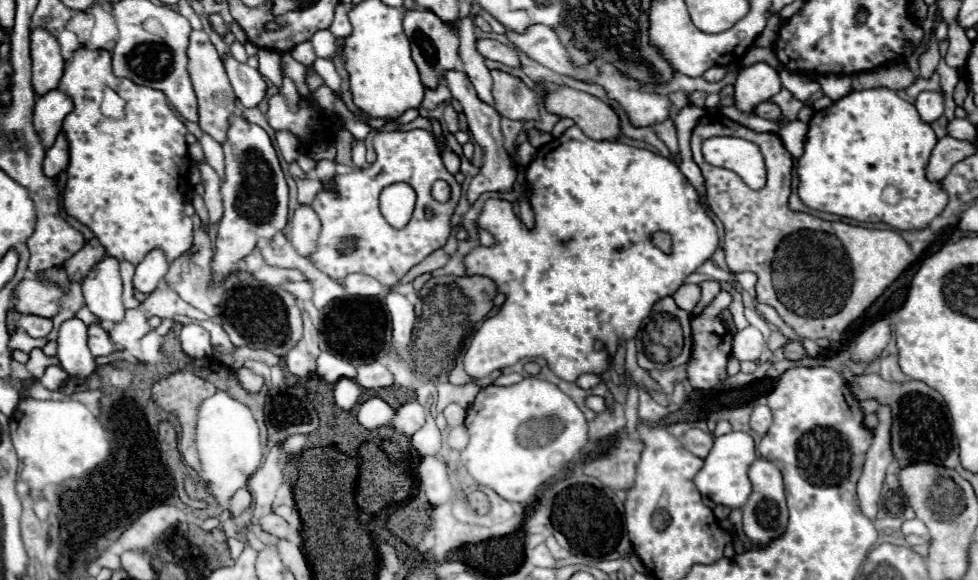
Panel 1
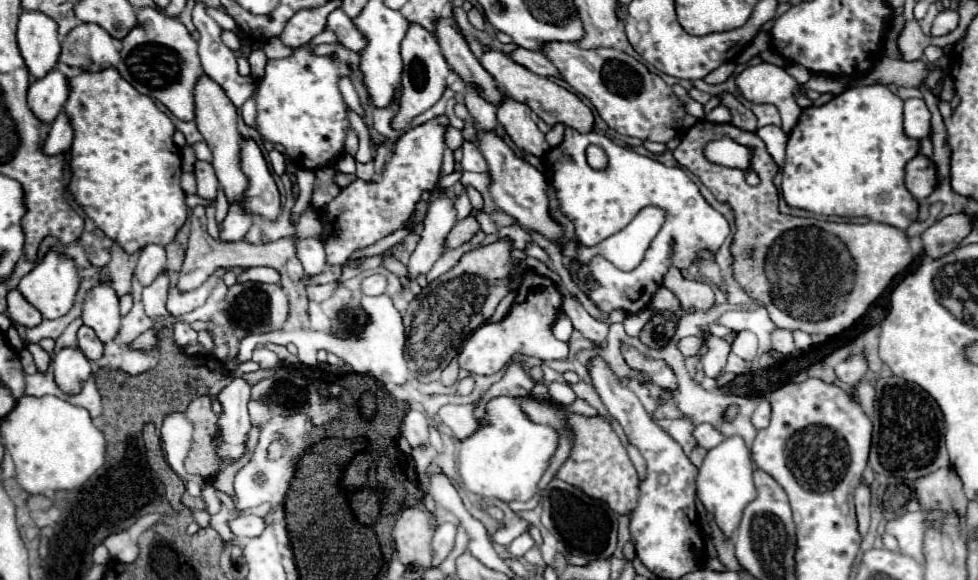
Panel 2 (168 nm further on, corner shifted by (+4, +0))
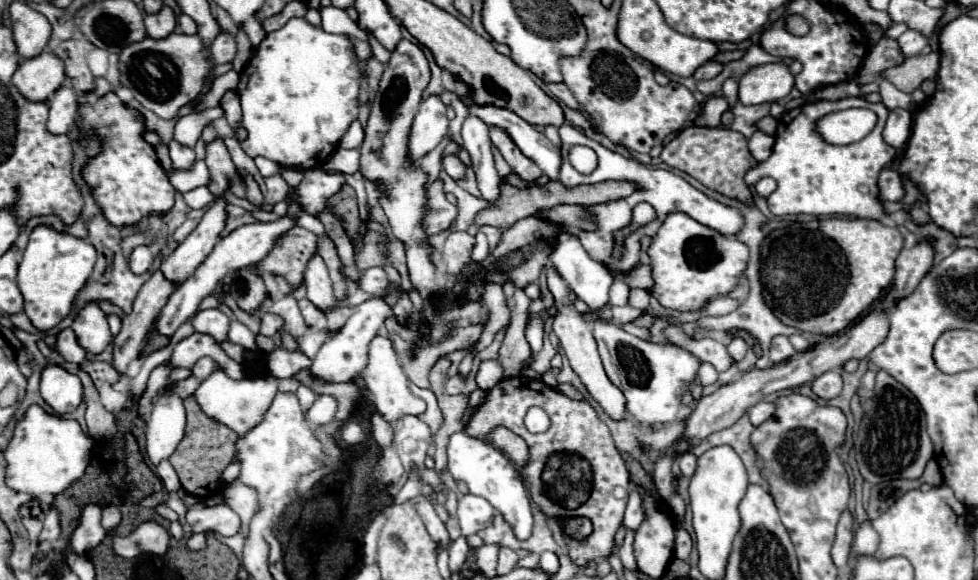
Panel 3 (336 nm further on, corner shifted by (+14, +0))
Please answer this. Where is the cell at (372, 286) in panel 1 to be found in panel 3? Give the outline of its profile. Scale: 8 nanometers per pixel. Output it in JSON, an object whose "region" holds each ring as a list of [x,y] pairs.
{"region":[[[370,267],[362,273],[362,289],[370,295],[386,295],[390,289],[390,279],[382,267]]]}

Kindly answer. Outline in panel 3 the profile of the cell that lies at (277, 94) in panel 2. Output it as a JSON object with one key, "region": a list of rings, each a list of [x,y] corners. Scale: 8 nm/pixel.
{"region":[[[304,17],[290,19],[282,29],[272,31],[254,49],[254,57],[240,73],[236,93],[242,105],[240,125],[246,129],[246,139],[240,147],[254,159],[266,157],[284,167],[314,169],[326,163],[332,151],[336,151],[340,137],[346,133],[350,123],[358,119],[358,89],[362,81],[360,61],[354,53],[354,45],[348,35],[332,35],[314,27]]]}

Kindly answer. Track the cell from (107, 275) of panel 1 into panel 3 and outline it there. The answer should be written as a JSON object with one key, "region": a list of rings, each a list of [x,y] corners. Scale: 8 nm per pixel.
{"region":[[[86,305],[78,317],[74,319],[72,331],[78,337],[78,343],[84,347],[86,353],[98,355],[106,349],[106,345],[112,341],[112,333],[108,329],[106,315],[98,305]]]}

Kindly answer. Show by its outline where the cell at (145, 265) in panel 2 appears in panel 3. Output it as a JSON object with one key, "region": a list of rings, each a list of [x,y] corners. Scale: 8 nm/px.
{"region":[[[146,245],[136,247],[136,249],[132,251],[132,255],[130,255],[130,271],[136,273],[136,275],[146,273],[146,271],[150,269],[152,261],[154,261],[154,255],[152,255],[150,247],[146,247]]]}

